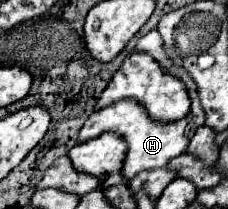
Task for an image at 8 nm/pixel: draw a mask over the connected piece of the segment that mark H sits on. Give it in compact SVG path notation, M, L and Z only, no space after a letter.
M165 57L165 71L177 79L181 79L185 85L189 85L189 93L191 93L191 113L181 119L181 121L175 121L175 123L169 123L169 125L161 125L161 123L155 123L153 119L147 117L147 113L135 103L135 101L117 101L101 111L95 111L87 121L85 125L81 127L79 131L79 141L89 141L105 131L113 131L117 133L125 143L127 143L127 157L123 161L123 169L121 169L121 175L125 181L131 181L135 175L139 175L141 171L153 171L153 169L161 169L167 165L169 159L173 157L179 157L187 151L187 145L191 141L191 137L195 135L197 127L201 127L205 123L205 113L201 111L201 103L197 99L197 87L193 83L193 79L189 79L187 71L181 71L179 67L175 67L173 63L169 63L169 59Z

